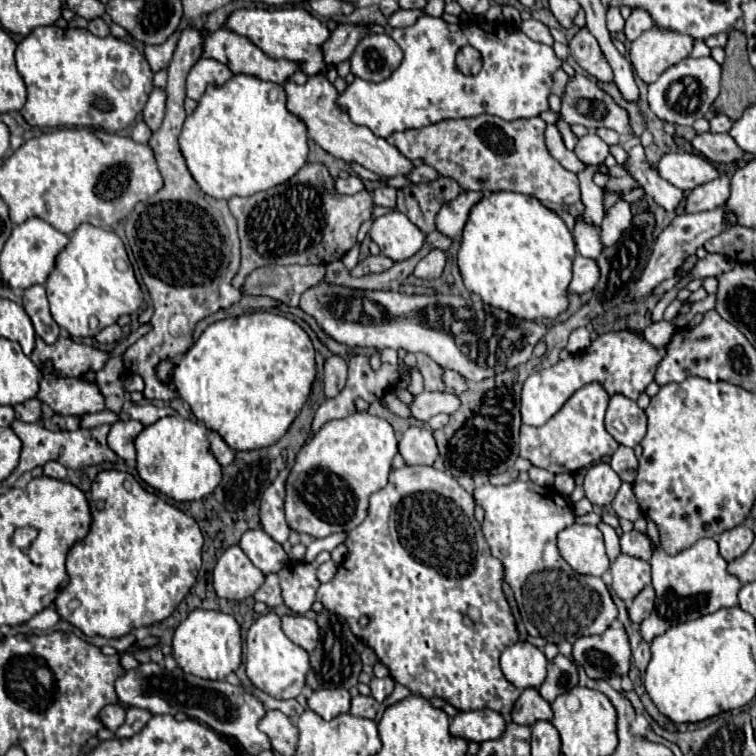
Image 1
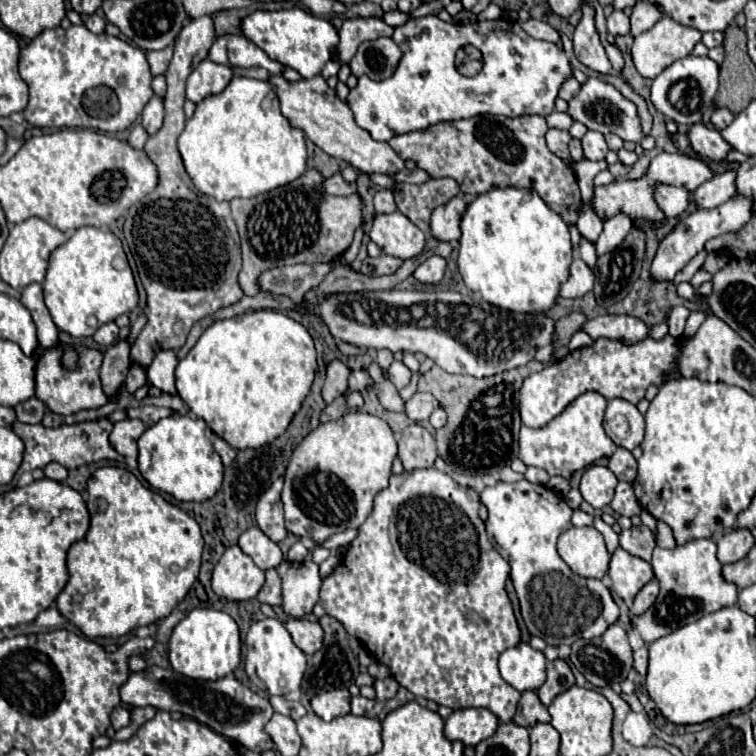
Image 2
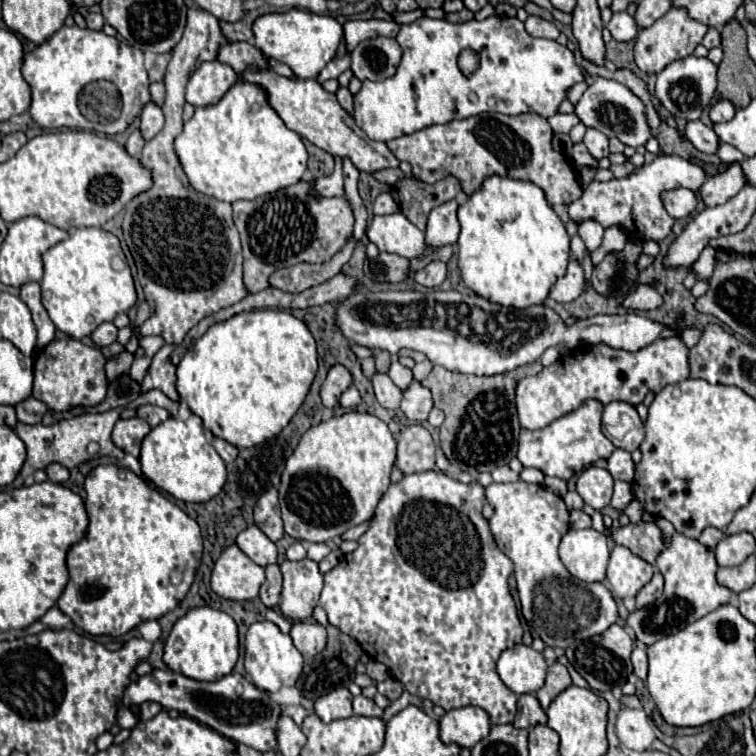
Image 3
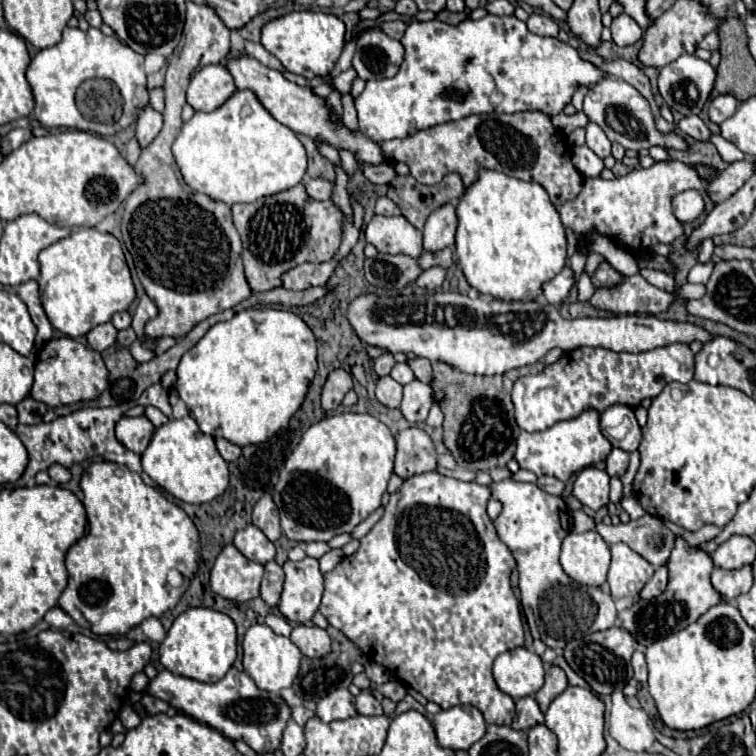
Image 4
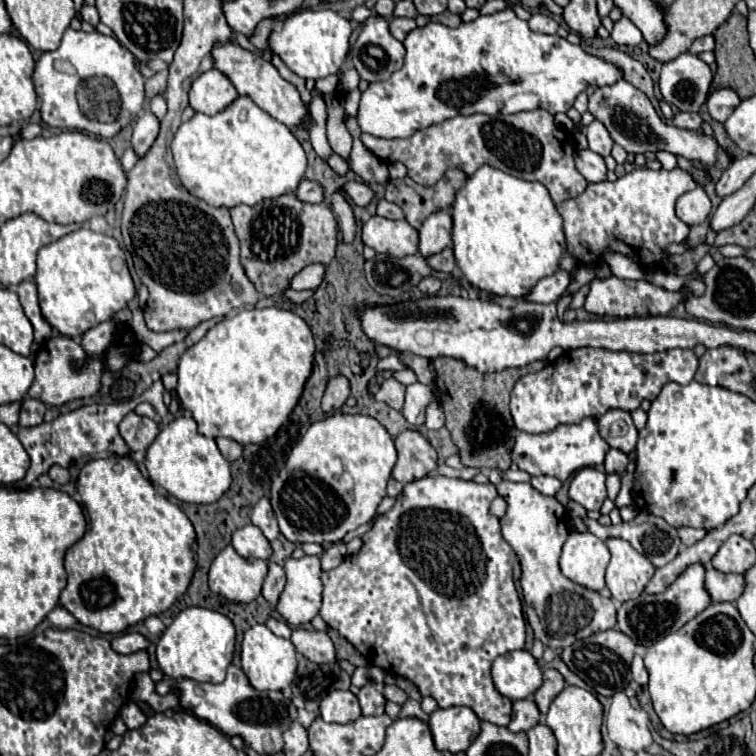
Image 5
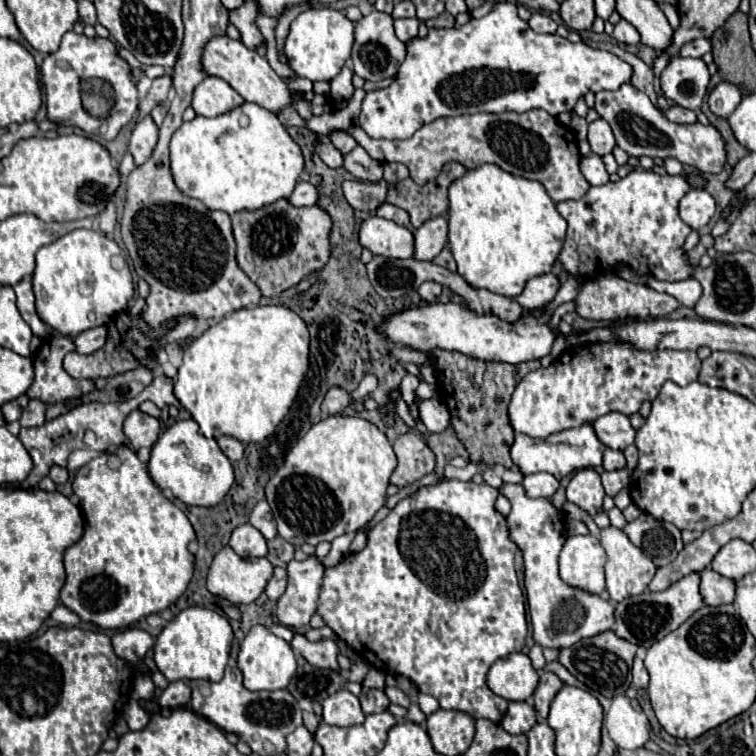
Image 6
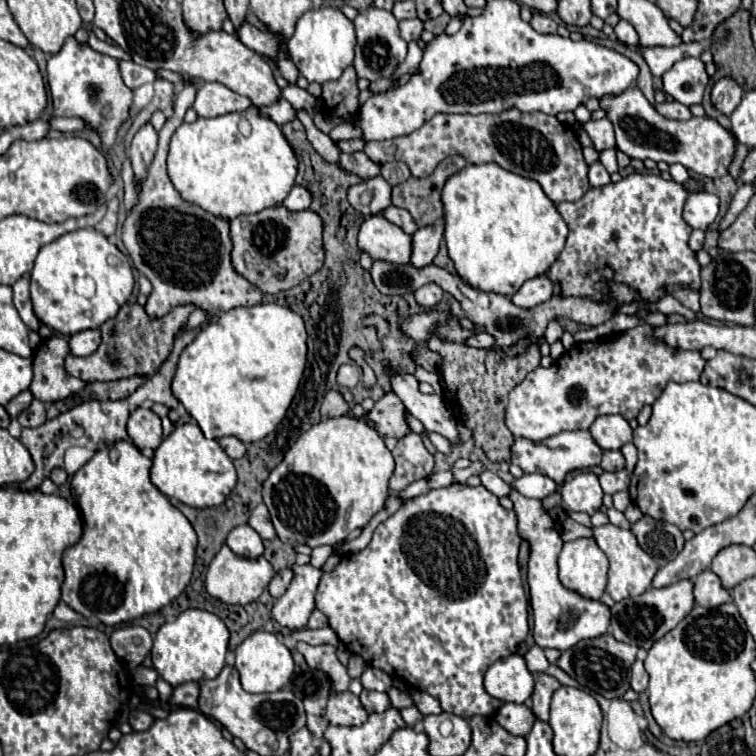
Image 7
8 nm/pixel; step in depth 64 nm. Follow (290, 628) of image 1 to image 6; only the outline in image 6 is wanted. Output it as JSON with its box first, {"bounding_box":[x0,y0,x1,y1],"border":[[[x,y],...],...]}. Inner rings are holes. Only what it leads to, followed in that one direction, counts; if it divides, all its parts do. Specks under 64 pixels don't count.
{"bounding_box":[290,634,342,672],"border":[[[296,634],[290,644],[292,644],[292,648],[296,652],[300,652],[308,660],[308,664],[312,664],[316,668],[326,668],[326,670],[342,672],[342,668],[338,666],[338,660],[336,660],[336,656],[338,656],[336,642],[332,642],[332,640],[310,642],[302,634]]]}

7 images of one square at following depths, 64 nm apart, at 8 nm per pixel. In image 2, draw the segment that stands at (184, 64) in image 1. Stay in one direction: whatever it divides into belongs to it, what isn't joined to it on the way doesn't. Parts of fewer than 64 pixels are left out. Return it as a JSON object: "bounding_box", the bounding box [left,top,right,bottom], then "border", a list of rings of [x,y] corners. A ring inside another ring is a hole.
{"bounding_box":[124,16,240,366],"border":[[[210,16],[190,18],[182,28],[176,44],[174,58],[166,70],[168,92],[164,96],[164,126],[148,138],[144,152],[158,168],[158,186],[154,192],[144,196],[140,202],[132,204],[124,214],[124,236],[134,256],[140,282],[146,290],[150,306],[146,306],[146,326],[130,350],[132,364],[148,366],[154,358],[154,348],[150,344],[162,344],[162,348],[178,350],[186,342],[186,334],[192,324],[208,314],[222,308],[216,298],[218,288],[226,274],[238,274],[236,262],[240,258],[240,246],[232,240],[220,202],[196,192],[190,184],[190,176],[184,170],[182,158],[176,148],[176,138],[184,130],[184,84],[194,68],[194,56],[208,58],[210,46],[216,40],[214,20]],[[182,322],[182,332],[174,332],[174,324]]]}

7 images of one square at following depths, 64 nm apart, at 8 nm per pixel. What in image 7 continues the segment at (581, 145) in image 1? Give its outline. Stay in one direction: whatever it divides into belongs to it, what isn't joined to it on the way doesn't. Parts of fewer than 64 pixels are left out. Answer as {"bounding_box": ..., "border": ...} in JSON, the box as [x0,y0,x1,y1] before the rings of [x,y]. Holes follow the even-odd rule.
{"bounding_box":[582,118,616,152],"border":[[[608,118],[590,120],[590,122],[582,124],[582,130],[588,132],[588,136],[592,138],[594,148],[596,148],[598,152],[616,146],[616,140],[614,140],[614,126],[612,126],[612,122],[610,122]]]}

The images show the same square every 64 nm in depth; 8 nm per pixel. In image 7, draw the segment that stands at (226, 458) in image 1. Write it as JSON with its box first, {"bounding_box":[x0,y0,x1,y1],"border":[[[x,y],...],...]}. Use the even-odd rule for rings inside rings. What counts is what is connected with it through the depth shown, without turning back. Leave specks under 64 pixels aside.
{"bounding_box":[218,436,246,460],"border":[[[224,436],[224,438],[220,438],[218,442],[220,442],[220,446],[224,448],[224,452],[226,452],[232,460],[242,458],[242,456],[246,454],[246,446],[244,446],[238,438],[234,438],[234,436]]]}

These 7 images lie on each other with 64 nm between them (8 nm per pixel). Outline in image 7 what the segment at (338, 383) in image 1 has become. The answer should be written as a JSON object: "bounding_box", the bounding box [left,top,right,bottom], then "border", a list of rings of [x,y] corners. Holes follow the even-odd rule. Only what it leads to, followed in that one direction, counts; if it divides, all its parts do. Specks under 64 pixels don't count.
{"bounding_box":[320,390,350,418],"border":[[[332,390],[332,392],[328,392],[328,394],[324,396],[320,414],[322,414],[322,418],[338,418],[338,416],[344,416],[344,414],[348,412],[348,408],[350,408],[350,406],[348,406],[346,400],[342,398],[342,394],[336,392],[336,390]]]}

